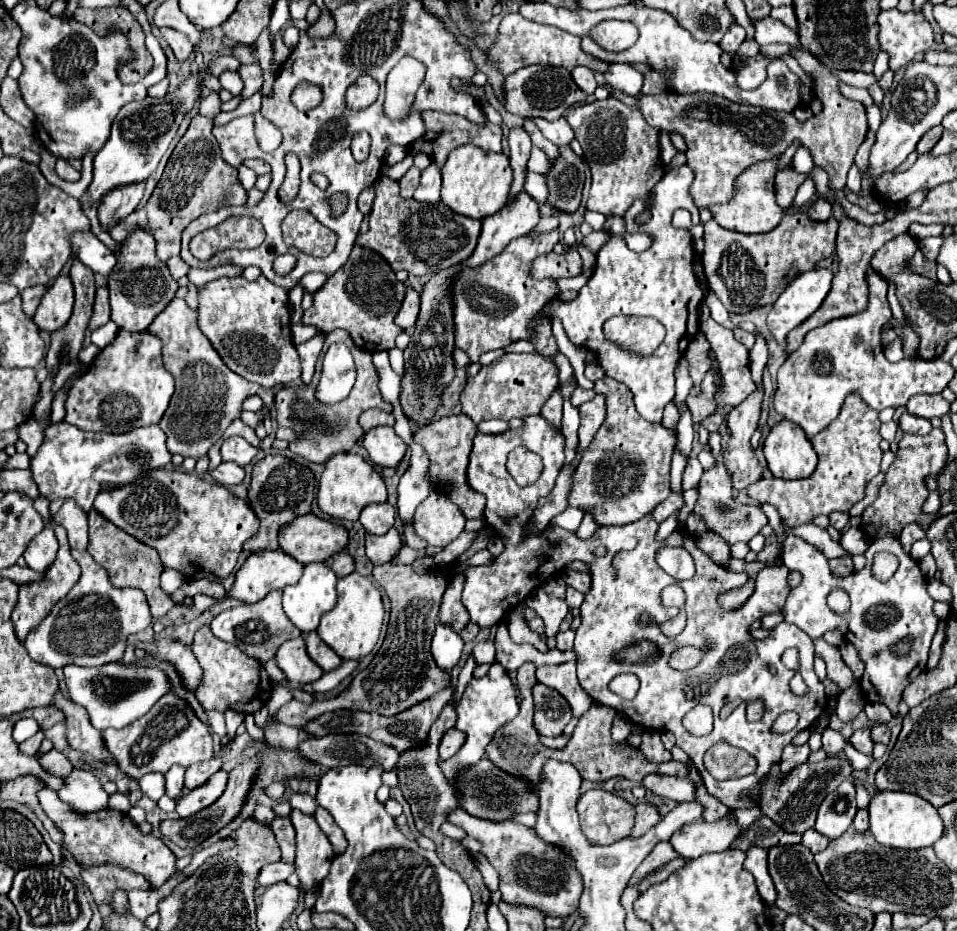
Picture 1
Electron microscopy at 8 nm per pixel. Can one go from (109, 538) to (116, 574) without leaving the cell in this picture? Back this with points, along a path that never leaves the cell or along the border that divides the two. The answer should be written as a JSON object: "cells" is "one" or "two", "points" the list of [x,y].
{"cells":"one","points":[[111,556]]}

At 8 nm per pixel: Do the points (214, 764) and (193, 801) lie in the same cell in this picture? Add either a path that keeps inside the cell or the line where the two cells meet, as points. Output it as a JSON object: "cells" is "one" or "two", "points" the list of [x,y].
{"cells":"two","points":[[188,790],[200,787],[211,778],[212,774],[222,769]]}

